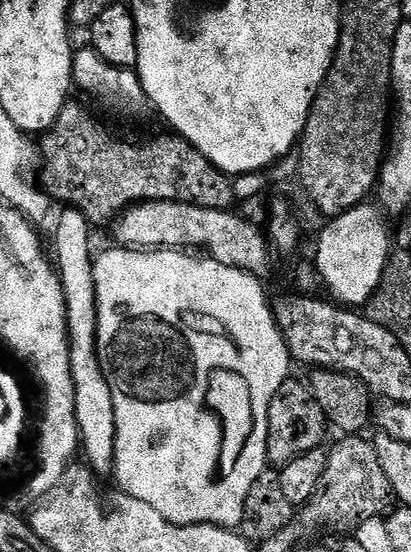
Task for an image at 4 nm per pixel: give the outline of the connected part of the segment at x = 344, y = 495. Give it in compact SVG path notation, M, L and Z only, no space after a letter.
M344 435L339 439L341 441L333 449L327 450L328 462L320 489L299 510L300 525L308 533L319 529L355 530L364 520L381 516L394 501L392 484L378 463L375 444L371 440L363 441L365 438L360 435Z

